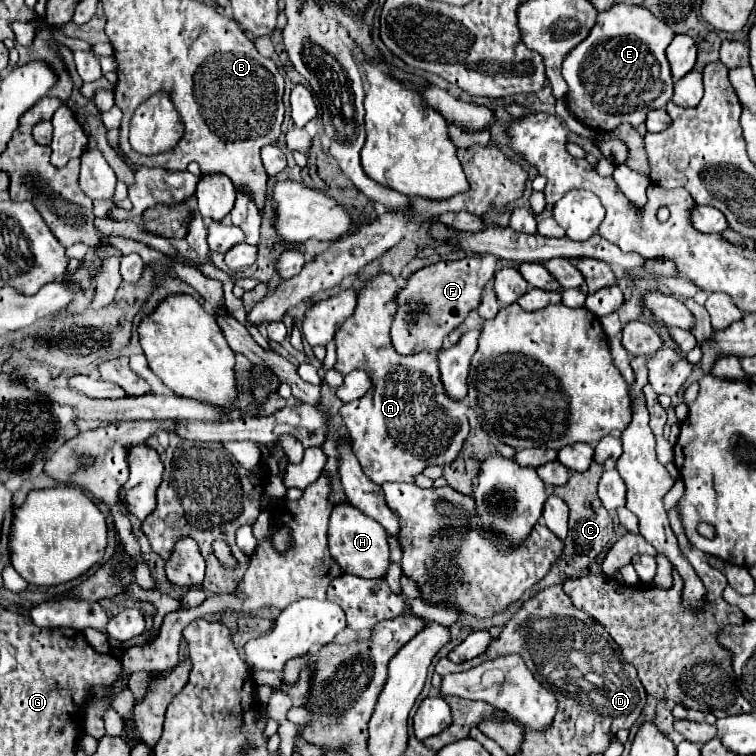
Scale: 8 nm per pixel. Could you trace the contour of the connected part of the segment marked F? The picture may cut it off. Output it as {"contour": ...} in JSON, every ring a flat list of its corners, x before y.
{"contour":[[471,255,457,261,441,261,411,275,407,287,399,293,399,309,391,327,391,345,399,355,421,351,439,353,443,339,459,327,471,309,479,307,483,285,495,275,497,257]]}

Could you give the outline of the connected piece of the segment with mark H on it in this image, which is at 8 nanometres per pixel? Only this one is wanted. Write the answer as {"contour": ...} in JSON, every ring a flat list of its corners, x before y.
{"contour":[[335,505,329,521,329,551,345,573,363,579,385,579,389,567,387,531,375,521,357,511,353,505]]}

